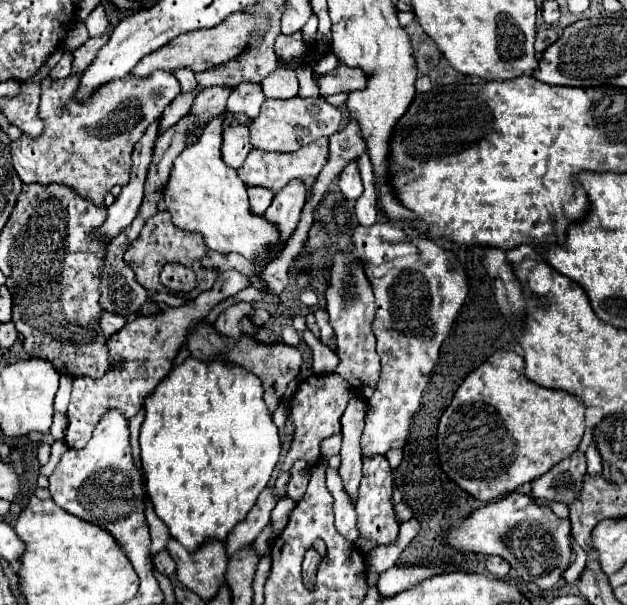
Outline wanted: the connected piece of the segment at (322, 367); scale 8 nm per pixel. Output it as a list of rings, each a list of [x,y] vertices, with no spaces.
[[[321,340],[313,344],[313,370],[319,374],[329,374],[337,366],[337,356],[331,352],[329,346],[325,346]]]

